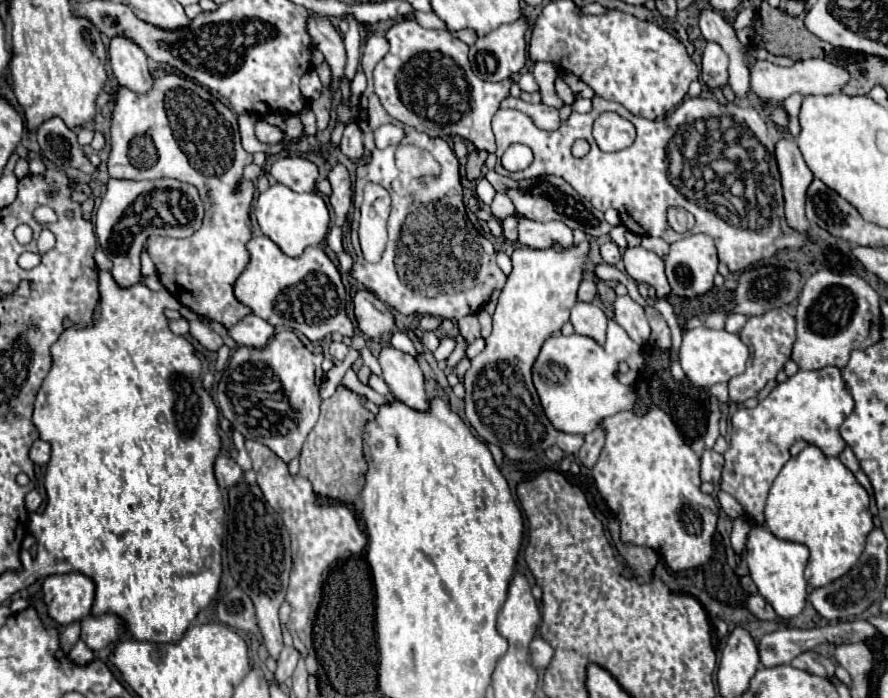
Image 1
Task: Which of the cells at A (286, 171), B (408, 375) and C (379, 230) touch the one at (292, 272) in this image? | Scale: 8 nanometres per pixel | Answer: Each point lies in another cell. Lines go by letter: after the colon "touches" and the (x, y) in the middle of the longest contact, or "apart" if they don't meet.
A: apart
B: apart
C: apart

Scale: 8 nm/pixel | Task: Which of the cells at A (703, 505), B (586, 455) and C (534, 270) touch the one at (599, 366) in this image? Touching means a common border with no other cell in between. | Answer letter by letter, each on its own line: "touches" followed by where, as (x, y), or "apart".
A: touches (617, 412)
B: touches (593, 428)
C: touches (539, 396)

